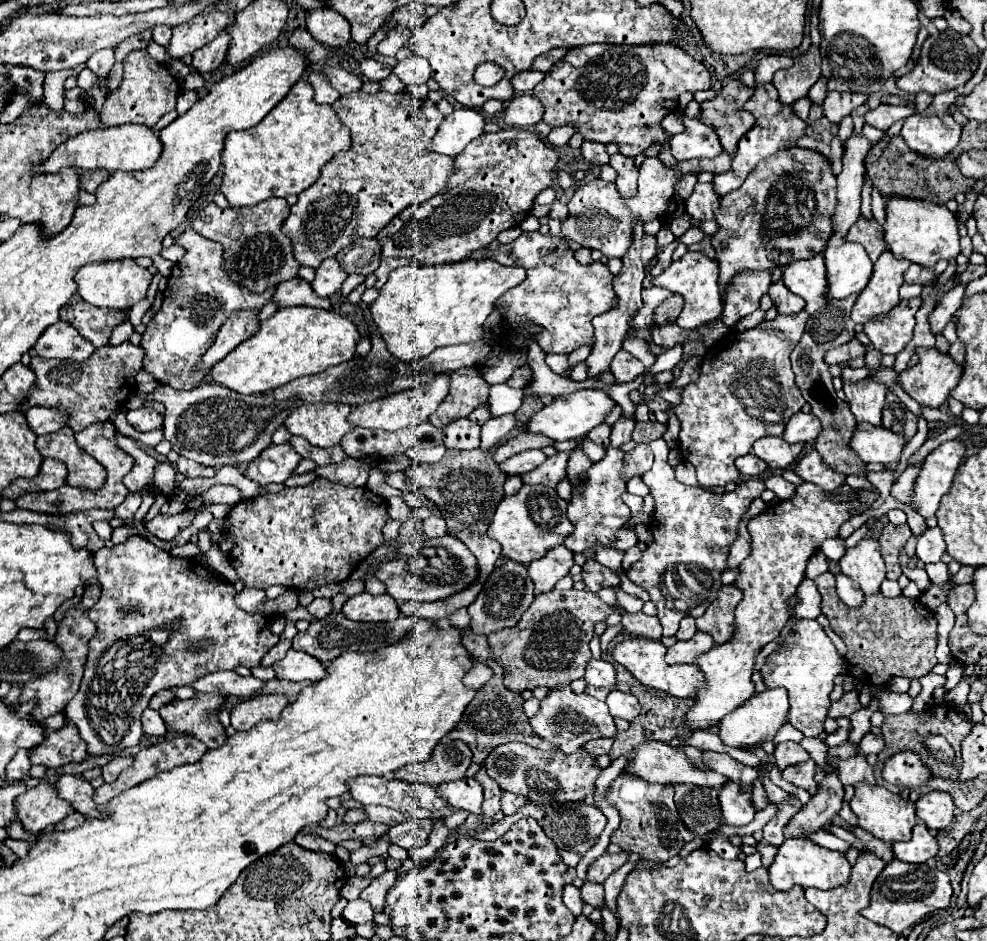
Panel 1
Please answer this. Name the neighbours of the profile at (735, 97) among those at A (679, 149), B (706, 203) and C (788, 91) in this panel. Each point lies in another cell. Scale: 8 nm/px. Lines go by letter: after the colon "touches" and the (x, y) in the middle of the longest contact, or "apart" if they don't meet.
A: touches (715, 133)
B: apart
C: apart

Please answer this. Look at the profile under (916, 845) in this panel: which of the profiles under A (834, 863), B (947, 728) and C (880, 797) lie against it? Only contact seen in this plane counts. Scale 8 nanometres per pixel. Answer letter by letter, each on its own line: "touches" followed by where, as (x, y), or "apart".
A: apart
B: apart
C: touches (910, 835)

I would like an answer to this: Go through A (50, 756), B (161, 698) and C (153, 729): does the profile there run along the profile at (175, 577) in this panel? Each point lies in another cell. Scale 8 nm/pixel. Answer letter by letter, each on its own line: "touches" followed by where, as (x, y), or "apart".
A: touches (80, 735)
B: touches (155, 694)
C: touches (141, 720)

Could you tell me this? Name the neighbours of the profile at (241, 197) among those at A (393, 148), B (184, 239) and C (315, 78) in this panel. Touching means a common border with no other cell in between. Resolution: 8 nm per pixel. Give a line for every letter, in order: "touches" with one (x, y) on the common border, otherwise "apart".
A: touches (336, 153)
B: apart
C: touches (313, 93)

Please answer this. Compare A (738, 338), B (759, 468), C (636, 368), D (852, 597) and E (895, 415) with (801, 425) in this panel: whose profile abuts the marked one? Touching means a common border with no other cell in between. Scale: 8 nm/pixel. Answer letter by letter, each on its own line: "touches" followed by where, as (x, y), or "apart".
A: touches (788, 421)
B: apart
C: apart
D: apart
E: apart

